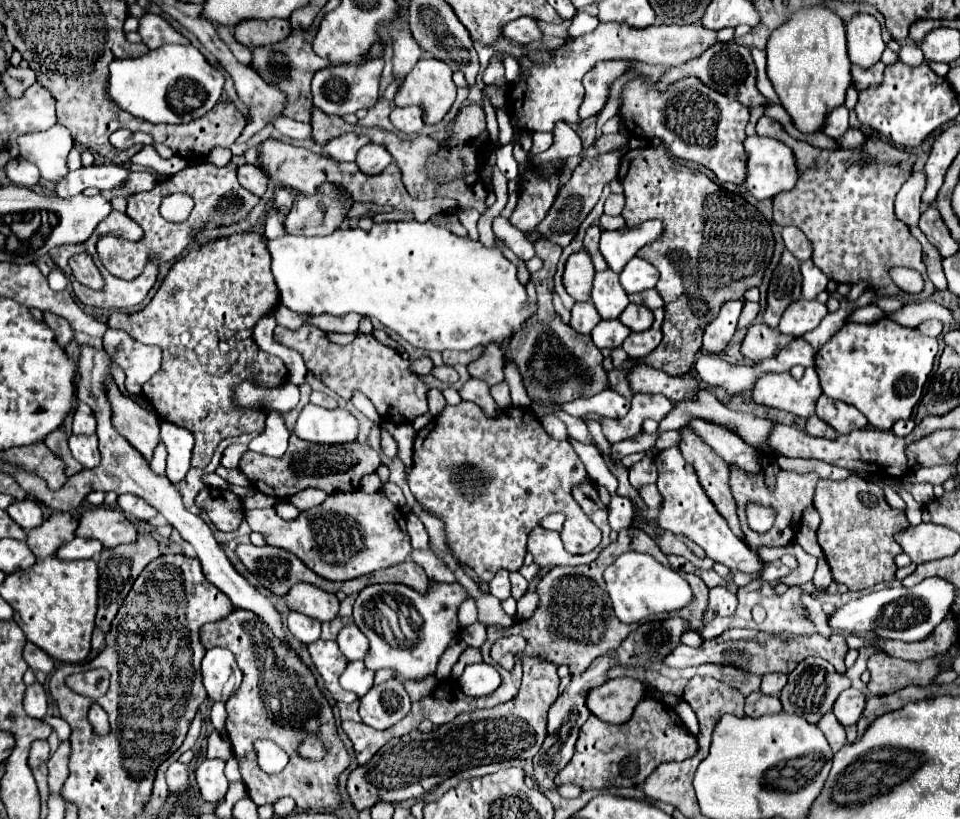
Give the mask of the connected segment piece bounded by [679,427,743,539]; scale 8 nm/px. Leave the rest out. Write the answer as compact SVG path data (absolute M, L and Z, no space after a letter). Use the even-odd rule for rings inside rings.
M683 427L679 449L681 449L685 461L693 465L693 469L699 477L699 483L705 489L711 503L715 503L717 511L729 521L731 531L743 539L743 531L741 531L739 519L737 519L737 503L727 485L729 467L687 427Z

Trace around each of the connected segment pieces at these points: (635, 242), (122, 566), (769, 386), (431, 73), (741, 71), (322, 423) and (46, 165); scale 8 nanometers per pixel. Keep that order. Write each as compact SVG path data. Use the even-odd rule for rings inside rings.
M647 221L637 229L619 229L619 231L603 231L601 233L601 253L607 265L621 273L623 267L637 255L637 251L655 241L663 231L661 221Z
M139 535L135 543L129 545L119 545L113 549L103 549L101 557L99 557L99 611L97 611L97 627L107 633L111 629L111 621L115 619L123 599L127 597L127 593L131 591L133 581L139 577L139 573L145 569L145 565L149 561L153 561L155 557L159 557L159 545L151 535Z
M813 367L805 369L803 379L793 379L789 373L765 375L755 383L753 401L765 407L789 411L797 417L811 417L815 401L821 395L819 379Z
M427 55L405 77L405 83L399 87L399 91L395 95L395 105L399 105L399 107L417 105L423 109L423 121L427 125L435 125L449 113L449 109L455 101L455 95L457 95L457 85L451 79L451 69L443 61Z
M733 41L729 43L717 43L711 49L707 49L703 55L681 63L679 67L671 67L661 79L659 85L669 85L671 81L677 81L681 77L687 75L695 75L699 77L703 83L707 83L709 87L713 87L719 93L725 93L729 97L735 97L739 103L743 103L745 107L757 107L757 105L767 105L767 99L757 91L755 87L755 63L751 59L751 51L743 45L737 45Z
M307 405L293 431L299 439L313 443L353 443L359 433L359 421L345 409L325 409Z
M55 125L47 131L19 137L19 149L21 157L39 167L43 179L61 181L69 171L67 155L73 149L73 139L63 125Z

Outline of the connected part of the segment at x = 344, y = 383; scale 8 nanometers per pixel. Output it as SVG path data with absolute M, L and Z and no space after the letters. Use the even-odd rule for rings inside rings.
M305 323L295 331L277 325L275 339L285 347L299 351L305 359L307 369L341 397L351 399L351 393L355 389L363 391L375 403L383 421L411 423L417 415L427 413L429 387L415 373L411 373L409 361L405 361L395 349L375 341L373 335L359 335L351 341L351 345L335 345L325 337L323 331ZM349 353L351 353L351 363L347 363Z

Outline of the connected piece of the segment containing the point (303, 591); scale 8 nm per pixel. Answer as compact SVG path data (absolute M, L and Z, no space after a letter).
M295 583L285 595L285 601L291 611L299 611L319 621L331 621L339 611L337 597L311 583Z

